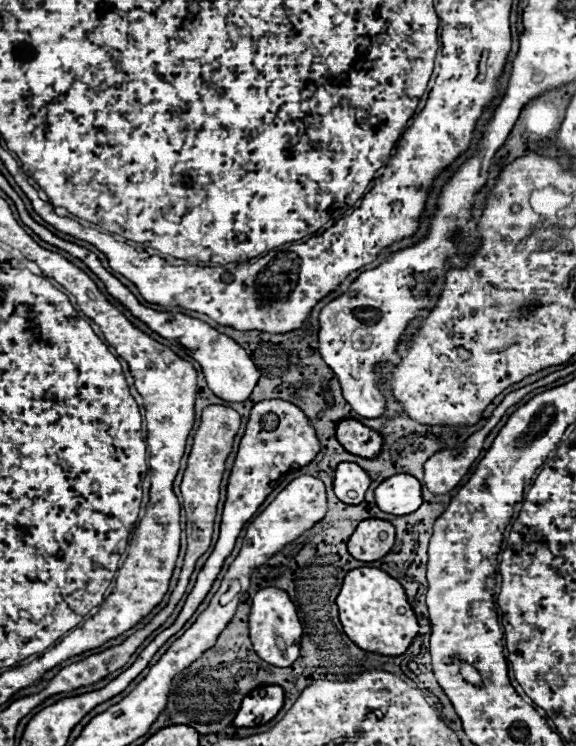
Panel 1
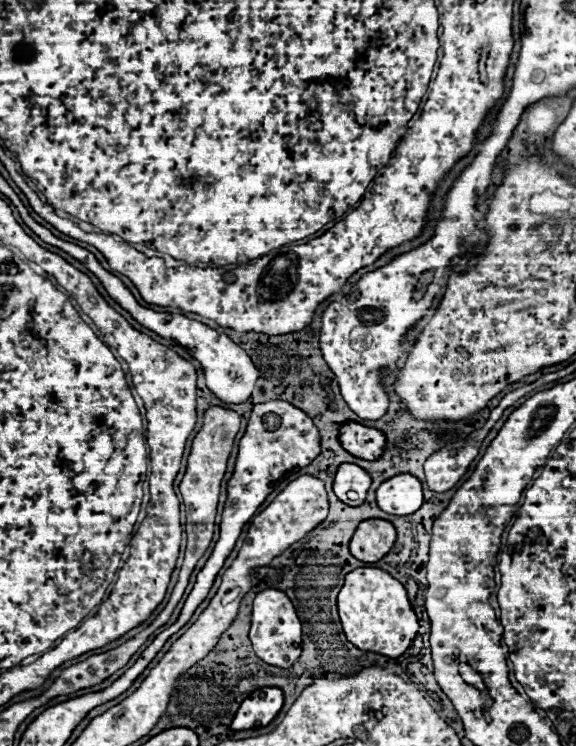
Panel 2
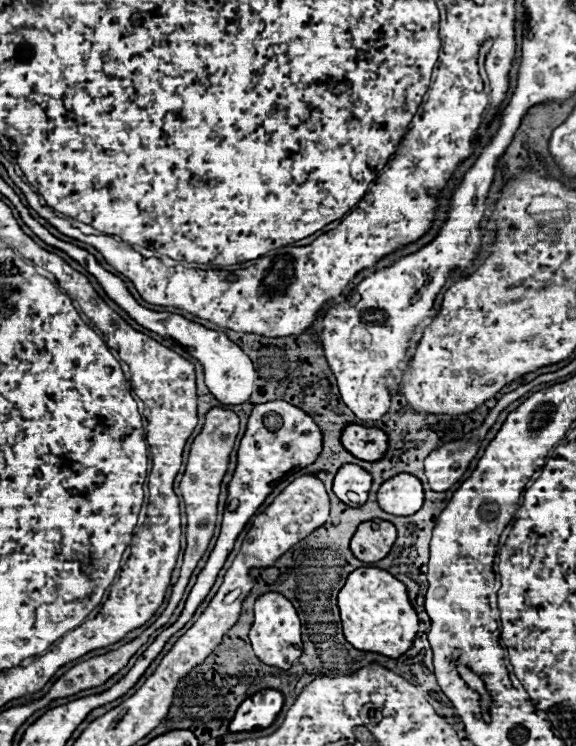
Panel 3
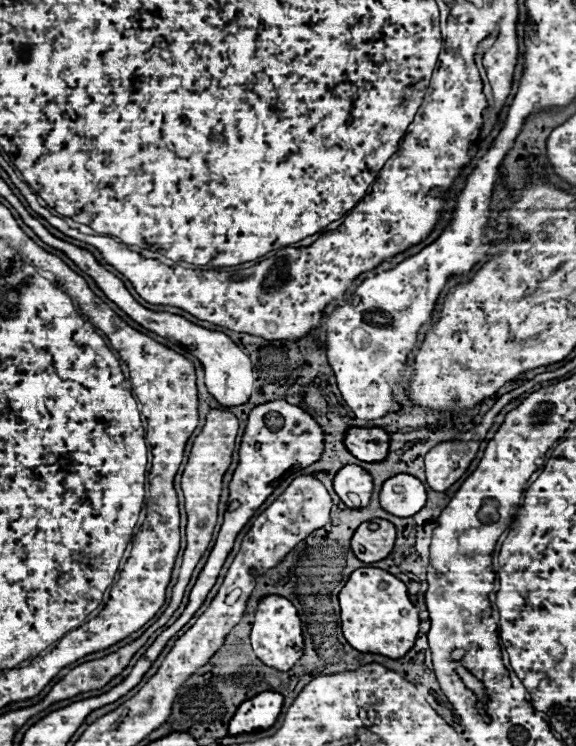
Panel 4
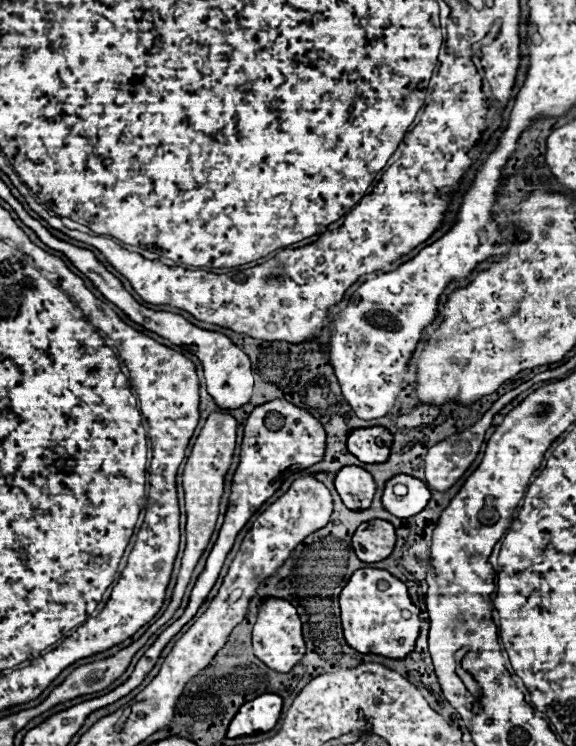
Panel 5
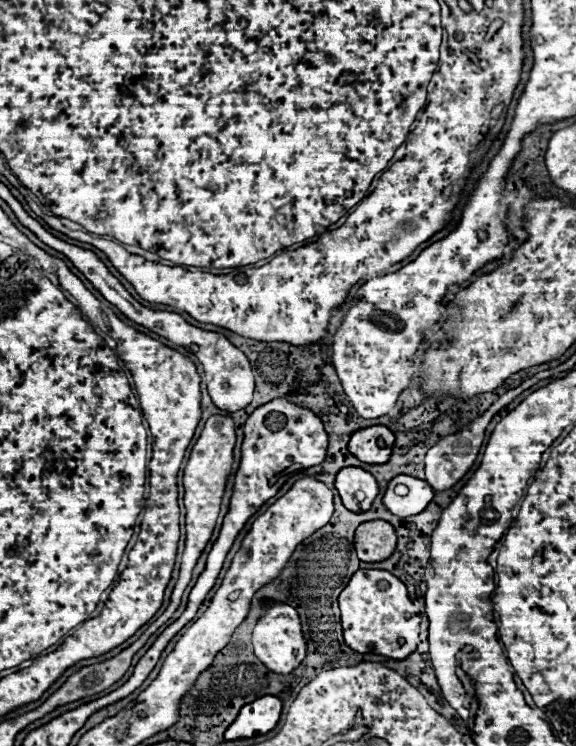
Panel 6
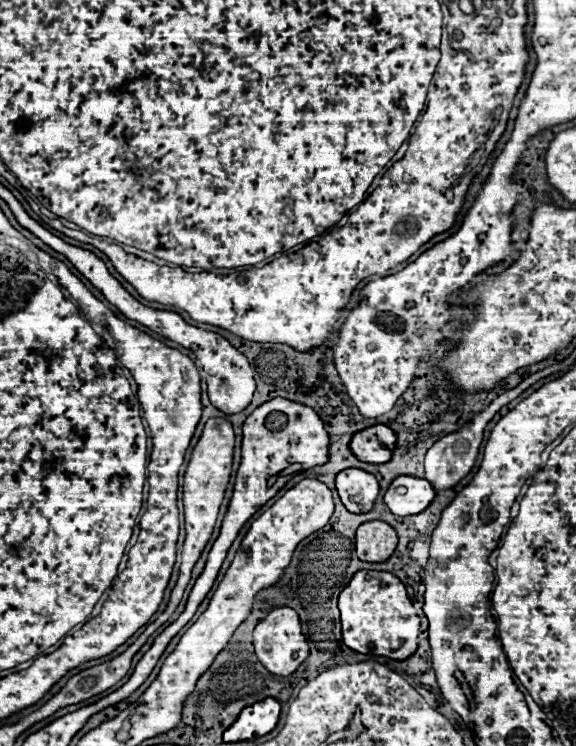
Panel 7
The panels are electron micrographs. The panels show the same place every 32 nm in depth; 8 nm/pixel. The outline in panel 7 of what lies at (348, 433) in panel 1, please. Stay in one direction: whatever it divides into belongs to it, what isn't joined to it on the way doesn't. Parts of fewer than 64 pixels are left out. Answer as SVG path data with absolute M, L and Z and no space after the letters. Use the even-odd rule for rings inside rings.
M384 424L370 426L354 434L350 448L358 456L358 460L368 464L386 464L392 458L396 446L396 434L392 428Z

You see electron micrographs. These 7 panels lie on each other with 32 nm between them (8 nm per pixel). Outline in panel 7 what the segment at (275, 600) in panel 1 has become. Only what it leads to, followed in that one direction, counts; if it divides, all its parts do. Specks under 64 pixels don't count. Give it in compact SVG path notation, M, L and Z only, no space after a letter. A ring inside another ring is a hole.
M274 608L270 614L258 622L254 630L254 648L258 660L278 676L290 676L306 658L308 658L308 642L300 630L298 614L292 608Z

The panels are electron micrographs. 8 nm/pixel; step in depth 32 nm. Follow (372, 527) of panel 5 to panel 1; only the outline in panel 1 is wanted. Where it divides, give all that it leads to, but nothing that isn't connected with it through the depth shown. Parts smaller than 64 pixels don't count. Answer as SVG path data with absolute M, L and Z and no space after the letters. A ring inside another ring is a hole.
M362 520L348 540L348 552L362 562L374 562L386 556L394 544L394 526L382 520Z

